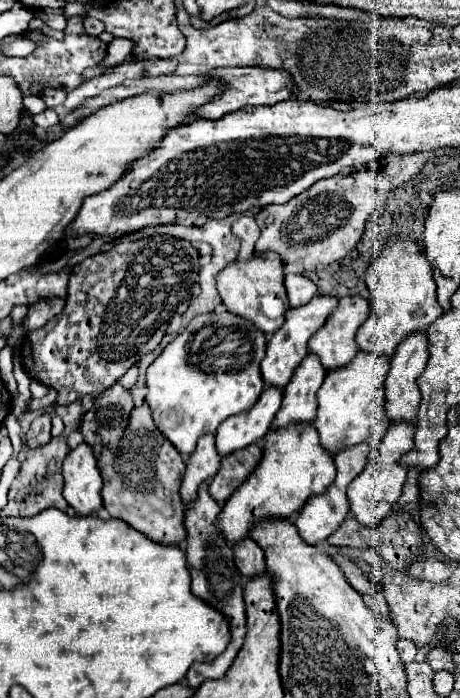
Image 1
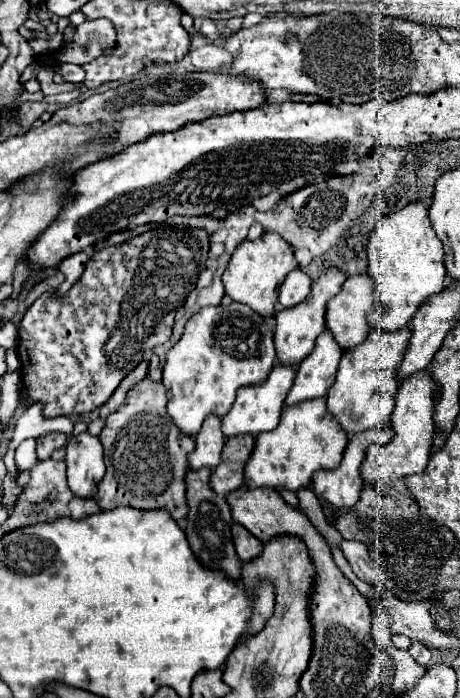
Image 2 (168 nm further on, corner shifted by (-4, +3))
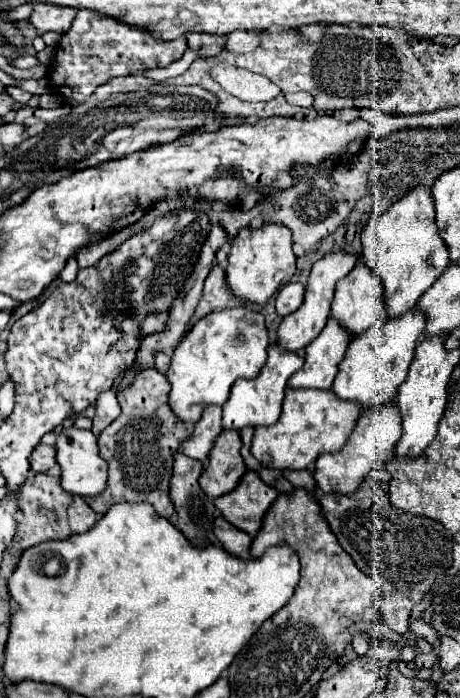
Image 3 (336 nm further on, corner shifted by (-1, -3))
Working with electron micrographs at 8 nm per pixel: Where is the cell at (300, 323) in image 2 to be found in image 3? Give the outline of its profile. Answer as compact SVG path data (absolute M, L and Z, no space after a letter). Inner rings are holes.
M333 251L333 253L327 253L325 257L317 259L311 267L311 273L309 273L309 283L305 287L305 301L303 305L287 315L283 319L283 323L279 325L279 331L277 331L277 343L283 345L285 349L293 349L297 353L303 353L303 349L321 333L321 329L325 327L327 319L329 319L329 311L331 311L331 301L333 301L333 291L335 291L335 283L339 279L343 279L357 263L357 255L353 253L345 253L345 251Z

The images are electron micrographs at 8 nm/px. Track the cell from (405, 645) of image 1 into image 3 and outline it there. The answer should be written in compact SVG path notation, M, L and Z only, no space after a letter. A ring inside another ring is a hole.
M355 633L351 639L353 651L357 655L365 655L365 651L369 651L369 635L367 633Z

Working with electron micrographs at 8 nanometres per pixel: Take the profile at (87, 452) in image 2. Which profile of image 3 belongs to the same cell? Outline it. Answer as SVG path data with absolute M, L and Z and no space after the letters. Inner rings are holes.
M63 429L57 435L55 441L55 451L57 451L57 463L61 467L61 487L69 491L71 495L87 497L87 495L99 495L105 485L107 485L107 467L105 461L99 457L97 449L97 439L91 431L81 431L81 429Z

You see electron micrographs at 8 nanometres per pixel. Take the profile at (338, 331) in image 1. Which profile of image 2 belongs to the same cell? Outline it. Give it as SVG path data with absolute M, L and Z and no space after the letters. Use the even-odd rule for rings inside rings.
M368 273L348 277L342 285L342 291L328 301L326 329L332 333L332 337L344 351L360 345L370 335L368 313L374 309L374 305L376 305L376 291L374 291L374 281L372 277L368 277Z

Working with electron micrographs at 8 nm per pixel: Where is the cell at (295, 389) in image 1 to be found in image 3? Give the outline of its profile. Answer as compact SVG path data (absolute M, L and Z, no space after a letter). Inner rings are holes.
M329 319L317 339L305 349L305 365L289 379L289 387L331 389L337 365L345 355L351 335L335 319Z

